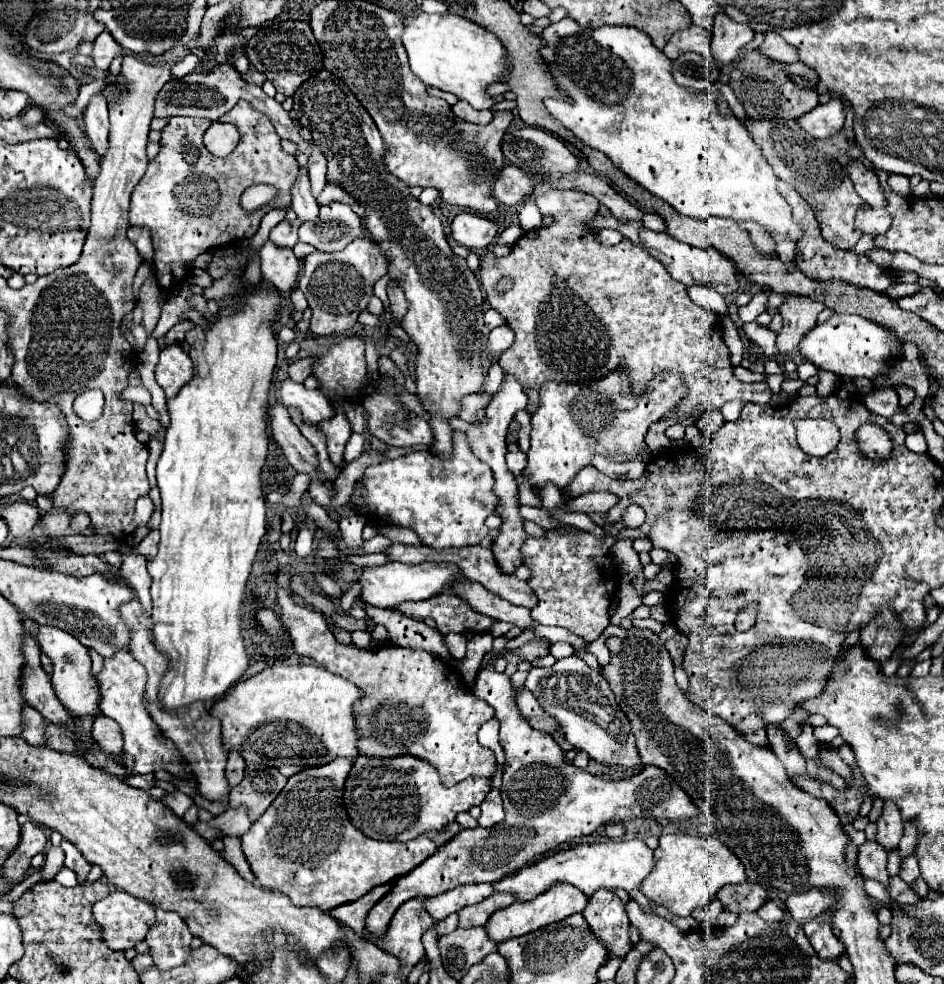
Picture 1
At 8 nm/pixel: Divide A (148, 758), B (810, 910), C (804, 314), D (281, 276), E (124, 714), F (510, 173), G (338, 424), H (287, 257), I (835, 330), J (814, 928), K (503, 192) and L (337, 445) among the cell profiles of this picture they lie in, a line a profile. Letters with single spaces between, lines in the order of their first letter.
A E
B
C
D H
F K
G L
I
J

